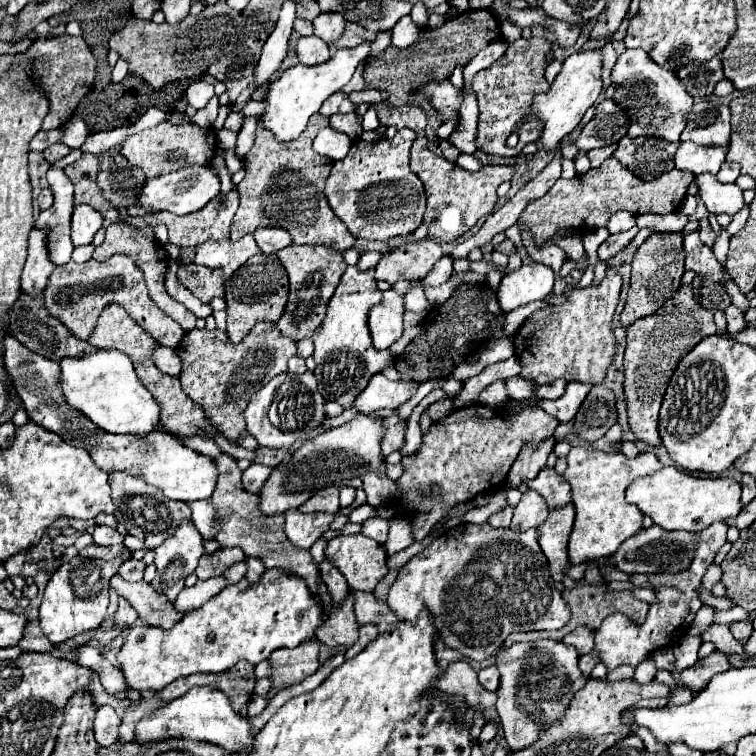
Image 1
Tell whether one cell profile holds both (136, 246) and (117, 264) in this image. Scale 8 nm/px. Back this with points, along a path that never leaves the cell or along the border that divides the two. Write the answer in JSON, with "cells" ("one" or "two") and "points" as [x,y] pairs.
{"cells":"two","points":[[93,258],[96,261],[104,262],[112,257],[112,255],[128,255],[144,273],[148,290]]}

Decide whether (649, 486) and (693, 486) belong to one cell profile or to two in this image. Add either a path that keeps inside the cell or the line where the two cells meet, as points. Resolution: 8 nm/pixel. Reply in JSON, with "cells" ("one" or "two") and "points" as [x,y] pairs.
{"cells":"one","points":[[670,486]]}

